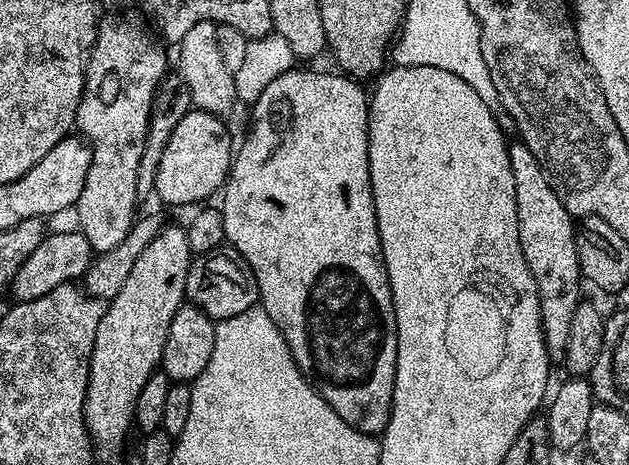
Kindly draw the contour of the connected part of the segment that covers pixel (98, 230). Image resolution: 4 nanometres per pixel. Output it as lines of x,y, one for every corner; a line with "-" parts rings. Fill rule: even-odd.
128,21
99,22
92,50
88,52
88,66
84,72
84,90
78,103
75,128
79,136
92,148
90,171
86,171
86,183
82,183
82,195
78,195
74,214
80,220
79,232
86,235
90,247
97,254
114,251
132,227
138,216
136,188
138,187
138,162
142,160
142,147
146,147
148,120
156,89
164,80
168,69
168,57
152,41
144,38
140,25

